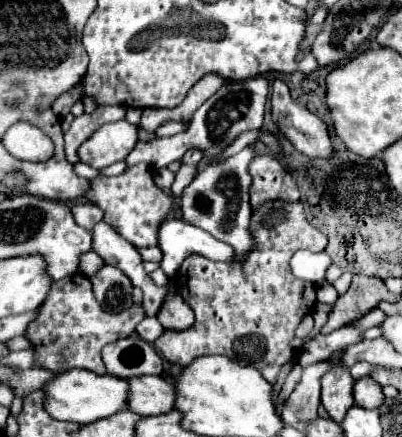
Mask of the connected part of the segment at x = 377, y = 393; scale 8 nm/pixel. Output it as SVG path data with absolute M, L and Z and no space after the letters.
M371 376L355 380L353 398L355 398L355 404L359 404L361 408L379 408L385 402L385 394L381 386Z

